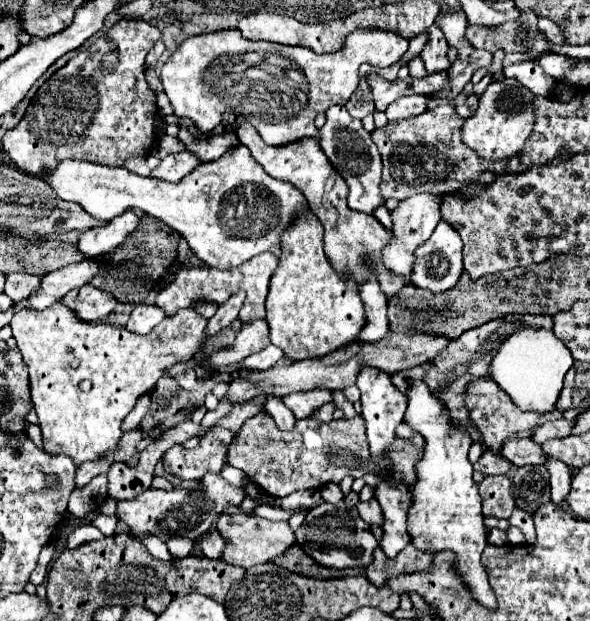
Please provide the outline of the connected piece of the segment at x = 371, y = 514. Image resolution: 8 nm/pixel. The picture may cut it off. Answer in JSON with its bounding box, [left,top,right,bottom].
[356,499,382,525]

